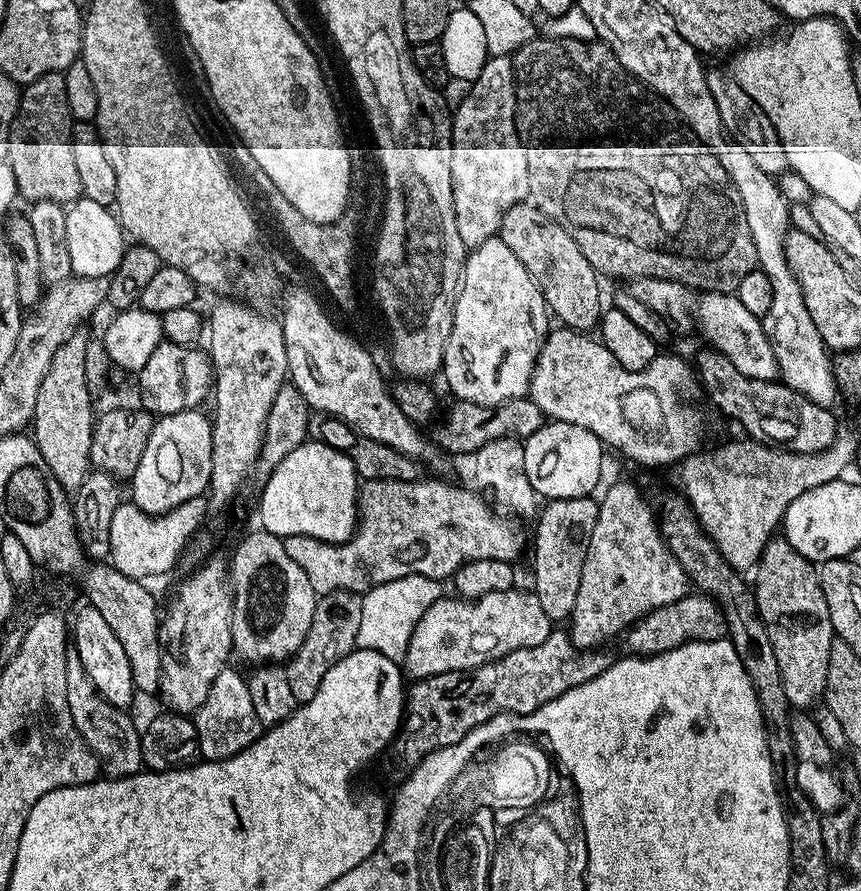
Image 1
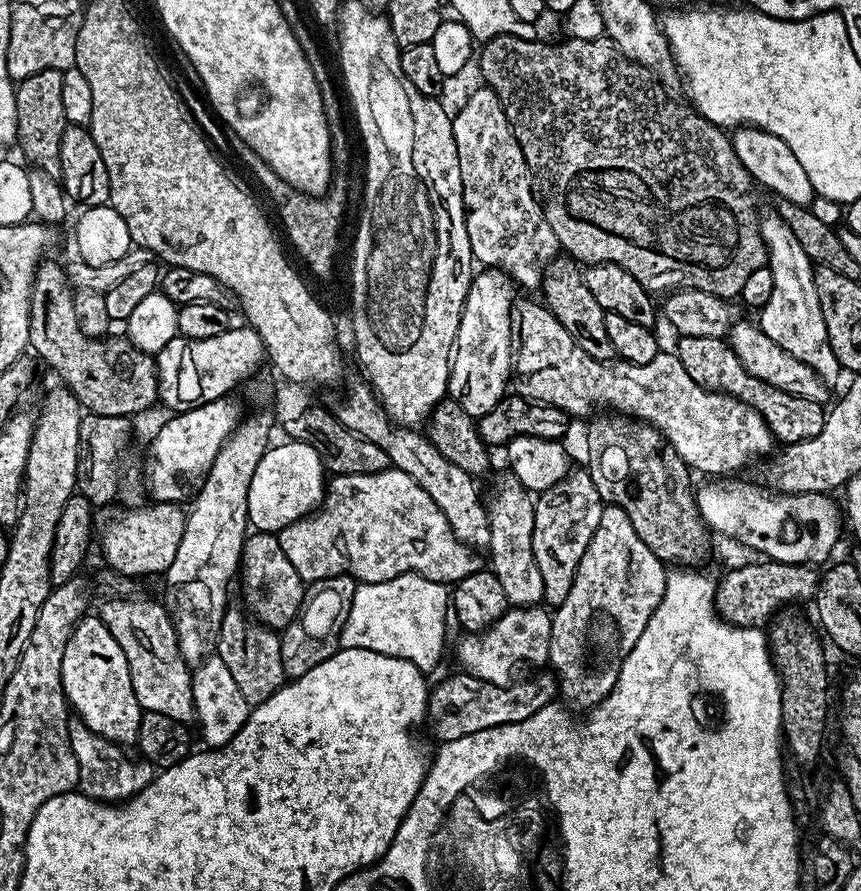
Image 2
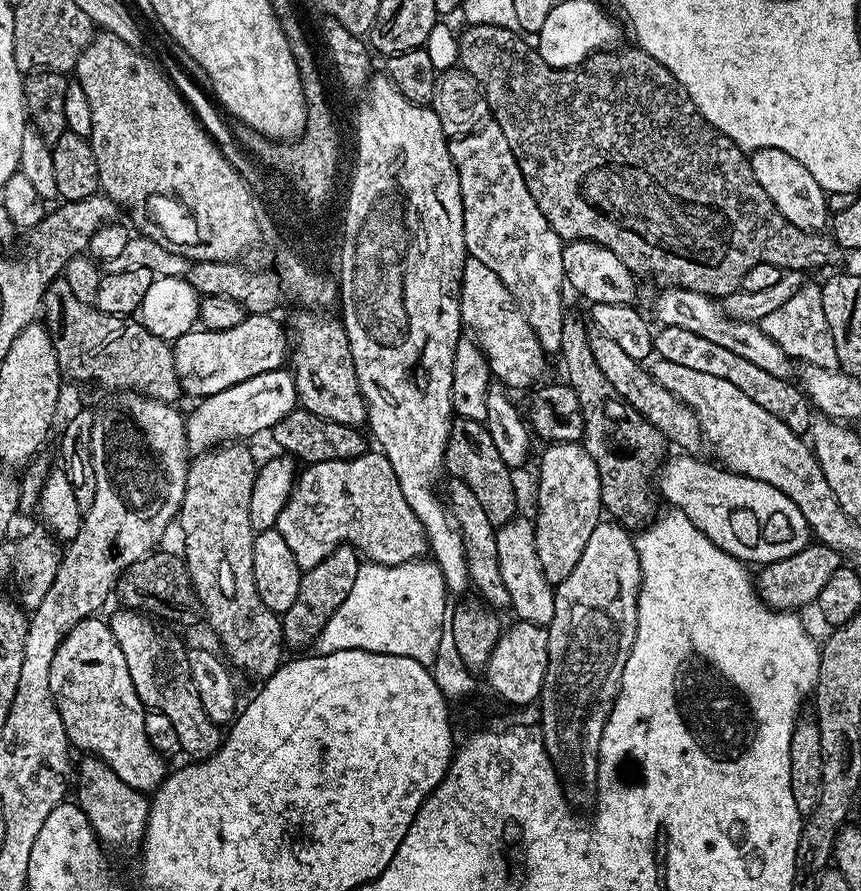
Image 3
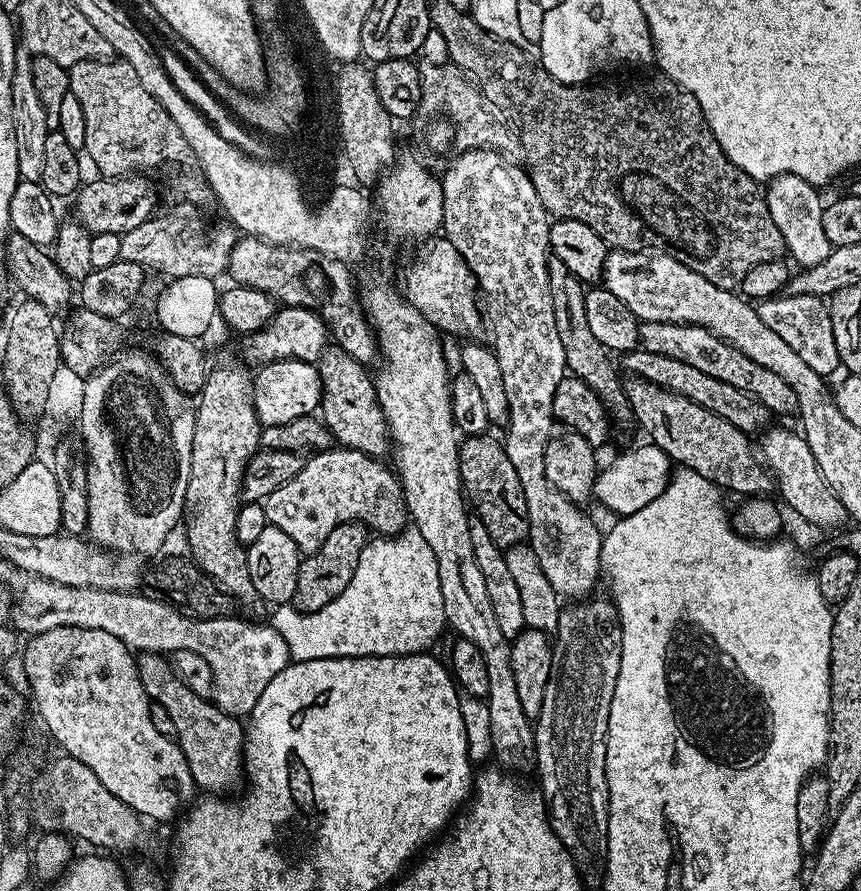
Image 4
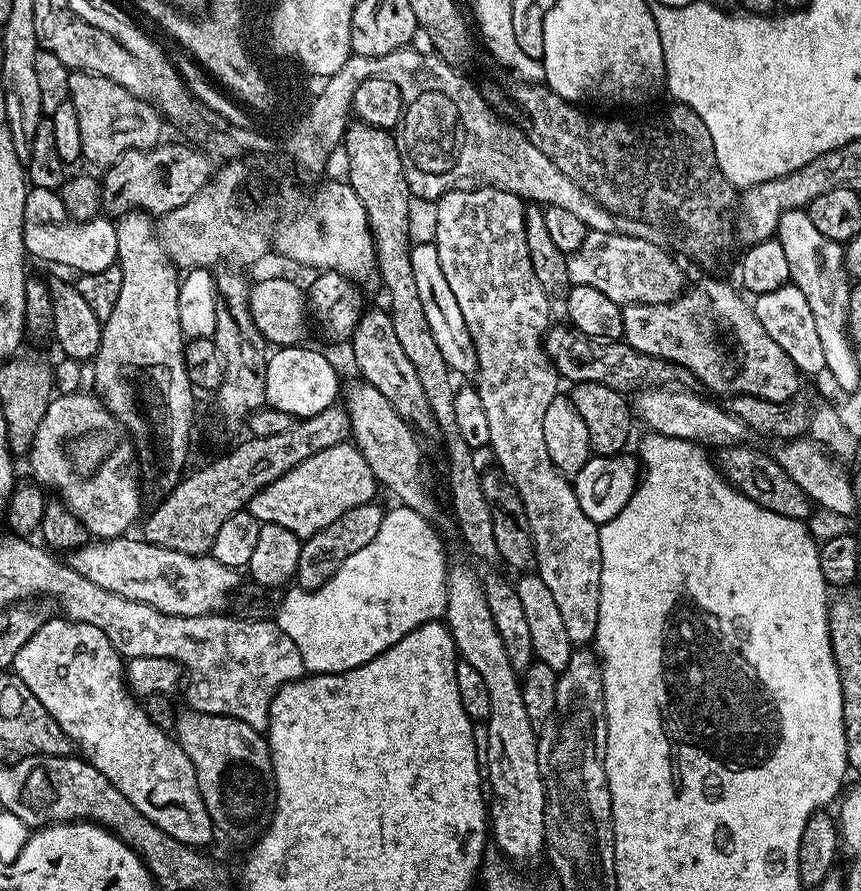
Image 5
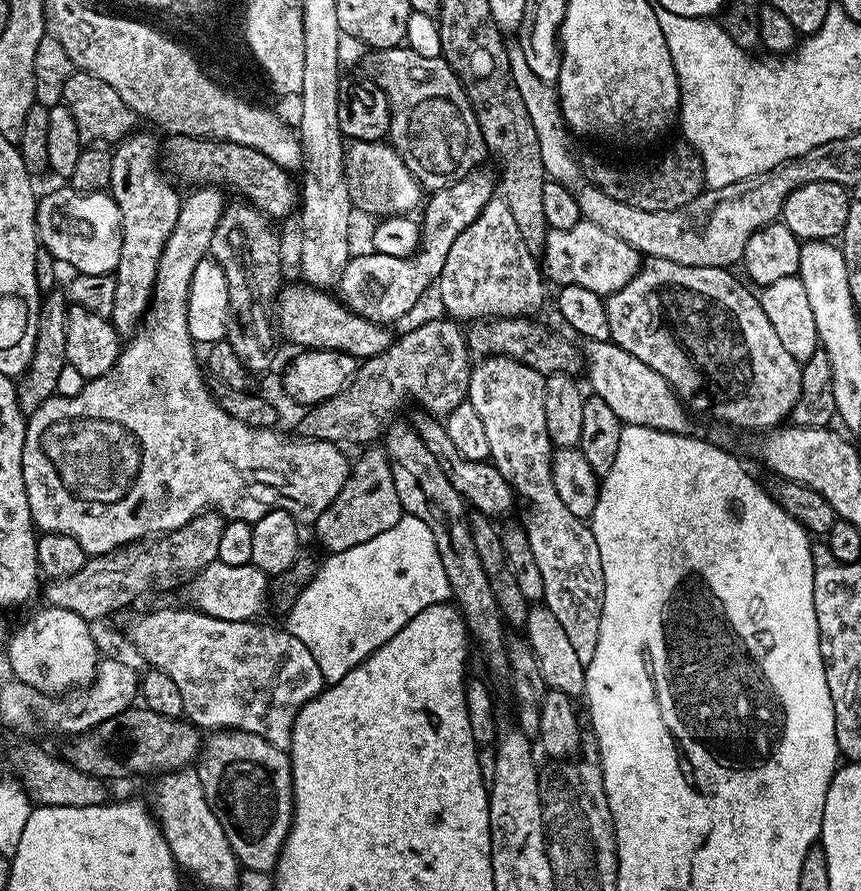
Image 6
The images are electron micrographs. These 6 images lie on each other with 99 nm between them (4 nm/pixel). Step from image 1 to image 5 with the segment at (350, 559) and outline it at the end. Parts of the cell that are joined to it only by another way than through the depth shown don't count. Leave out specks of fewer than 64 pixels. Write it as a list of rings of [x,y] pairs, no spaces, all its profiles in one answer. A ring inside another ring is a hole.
[[[345,442],[306,458],[306,462],[270,482],[252,495],[246,511],[261,524],[286,526],[294,535],[307,538],[318,534],[318,530],[326,530],[326,526],[342,518],[346,510],[373,503],[377,499],[376,492],[378,485],[370,466],[366,466],[366,458],[362,458],[355,443]]]

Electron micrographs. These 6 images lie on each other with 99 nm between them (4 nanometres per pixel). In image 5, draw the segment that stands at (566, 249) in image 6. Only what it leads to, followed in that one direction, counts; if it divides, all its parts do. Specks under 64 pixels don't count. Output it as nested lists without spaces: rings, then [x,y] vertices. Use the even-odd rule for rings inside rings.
[[[589,231],[582,246],[568,256],[568,273],[573,284],[594,286],[594,290],[602,290],[606,298],[614,298],[621,306],[630,304],[665,304],[679,298],[685,291],[684,272],[676,265],[676,260],[668,252],[659,248],[656,240],[643,240],[638,237],[622,236],[617,232],[598,233]]]

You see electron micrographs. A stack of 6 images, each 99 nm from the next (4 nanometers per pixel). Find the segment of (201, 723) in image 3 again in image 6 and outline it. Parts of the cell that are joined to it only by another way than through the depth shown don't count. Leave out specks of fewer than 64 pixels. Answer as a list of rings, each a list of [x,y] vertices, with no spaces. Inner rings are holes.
[[[216,730],[203,741],[198,757],[198,771],[202,790],[218,818],[226,828],[226,838],[240,859],[250,870],[271,873],[276,867],[282,846],[292,829],[294,801],[292,799],[292,757],[285,749],[258,738],[258,734],[235,730]]]

